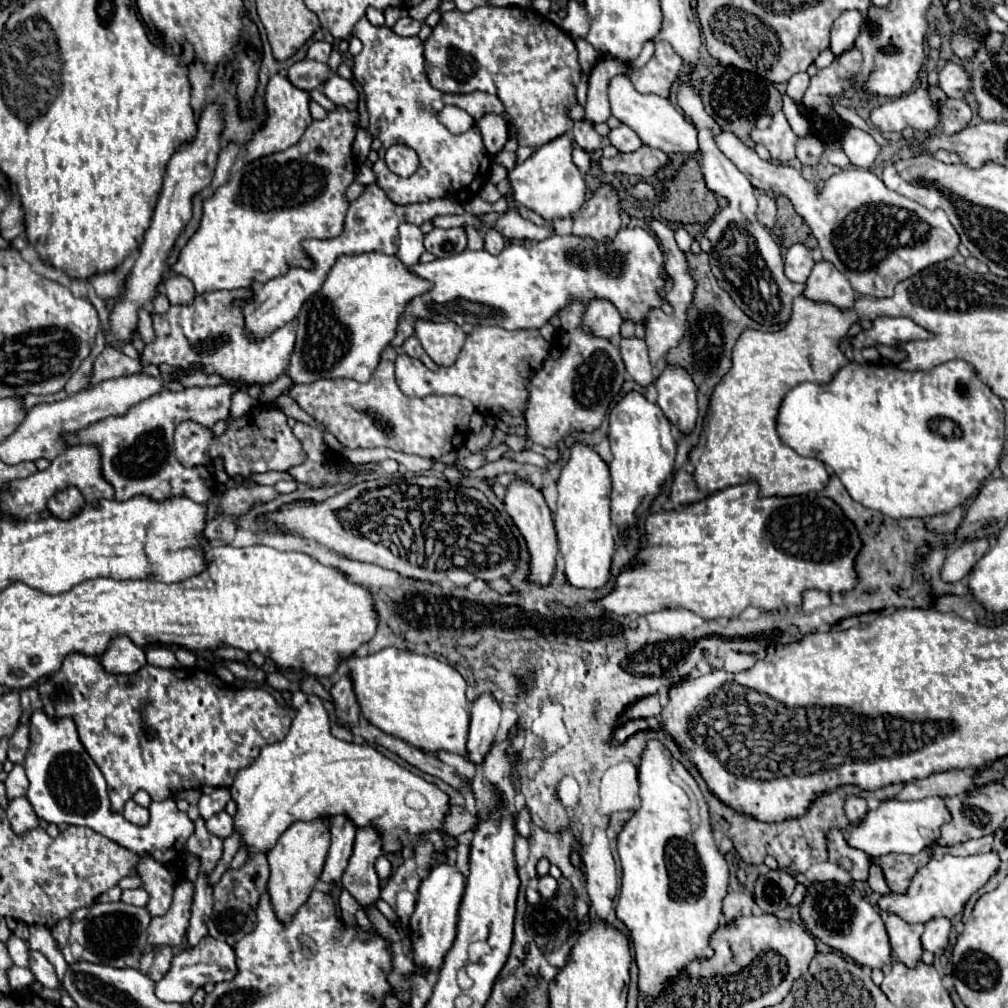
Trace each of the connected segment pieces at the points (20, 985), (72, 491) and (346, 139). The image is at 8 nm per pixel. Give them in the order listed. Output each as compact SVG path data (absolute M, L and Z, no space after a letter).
M11 966L7 970L7 978L9 978L11 990L23 990L33 982L31 970L29 968L17 968L17 966Z
M67 486L47 502L47 508L53 516L71 516L71 512L75 512L75 508L81 508L83 504L85 498L81 496L81 492L75 486Z
M337 106L327 112L327 118L313 120L301 140L283 152L259 158L239 172L227 184L215 190L213 196L203 200L203 216L195 234L181 248L173 272L193 282L197 294L213 290L235 290L251 284L265 284L271 278L287 272L289 266L309 268L311 262L301 250L305 238L335 238L343 230L347 212L345 188L355 180L355 160L351 146L359 130L359 112Z

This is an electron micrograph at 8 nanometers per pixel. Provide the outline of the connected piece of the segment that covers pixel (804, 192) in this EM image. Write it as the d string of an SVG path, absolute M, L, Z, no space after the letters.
M733 132L717 134L715 144L755 188L789 196L797 214L803 216L815 234L823 258L841 270L855 292L863 296L889 298L893 296L895 284L901 280L957 254L959 234L951 226L947 214L943 210L931 212L915 200L889 190L873 170L847 168L819 186L807 182L787 164L761 160L757 152L745 146Z

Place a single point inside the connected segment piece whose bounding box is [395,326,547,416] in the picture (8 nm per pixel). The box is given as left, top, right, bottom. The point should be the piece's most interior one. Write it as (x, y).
(494, 368)

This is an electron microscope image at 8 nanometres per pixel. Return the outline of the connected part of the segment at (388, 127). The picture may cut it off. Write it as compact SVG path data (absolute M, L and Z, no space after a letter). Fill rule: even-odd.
M365 16L355 24L353 36L363 42L363 50L353 58L353 76L361 84L367 100L369 134L383 142L379 160L373 164L373 172L377 176L375 184L395 204L411 204L431 198L449 198L463 204L475 198L479 188L483 188L483 184L489 180L492 163L481 140L477 122L487 112L495 112L509 122L509 114L505 112L501 100L487 92L473 92L471 96L447 96L431 88L425 74L423 42L417 36L401 38L387 26L373 26ZM447 104L463 108L475 120L475 126L465 134L451 134L437 120L437 112ZM395 144L405 144L419 156L421 166L409 178L393 174L385 164L385 150Z

